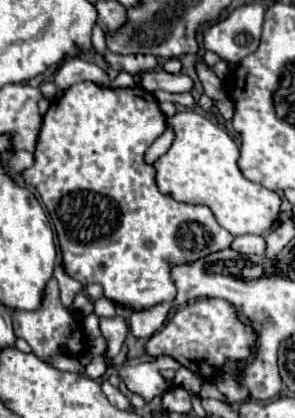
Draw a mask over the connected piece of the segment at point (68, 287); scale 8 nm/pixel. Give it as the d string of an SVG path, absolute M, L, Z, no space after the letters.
M58 265L56 271L54 271L54 279L58 281L58 289L60 289L60 301L62 301L62 305L64 305L66 309L70 309L74 297L76 297L80 291L84 291L84 285L82 285L80 281L68 277L60 265Z

